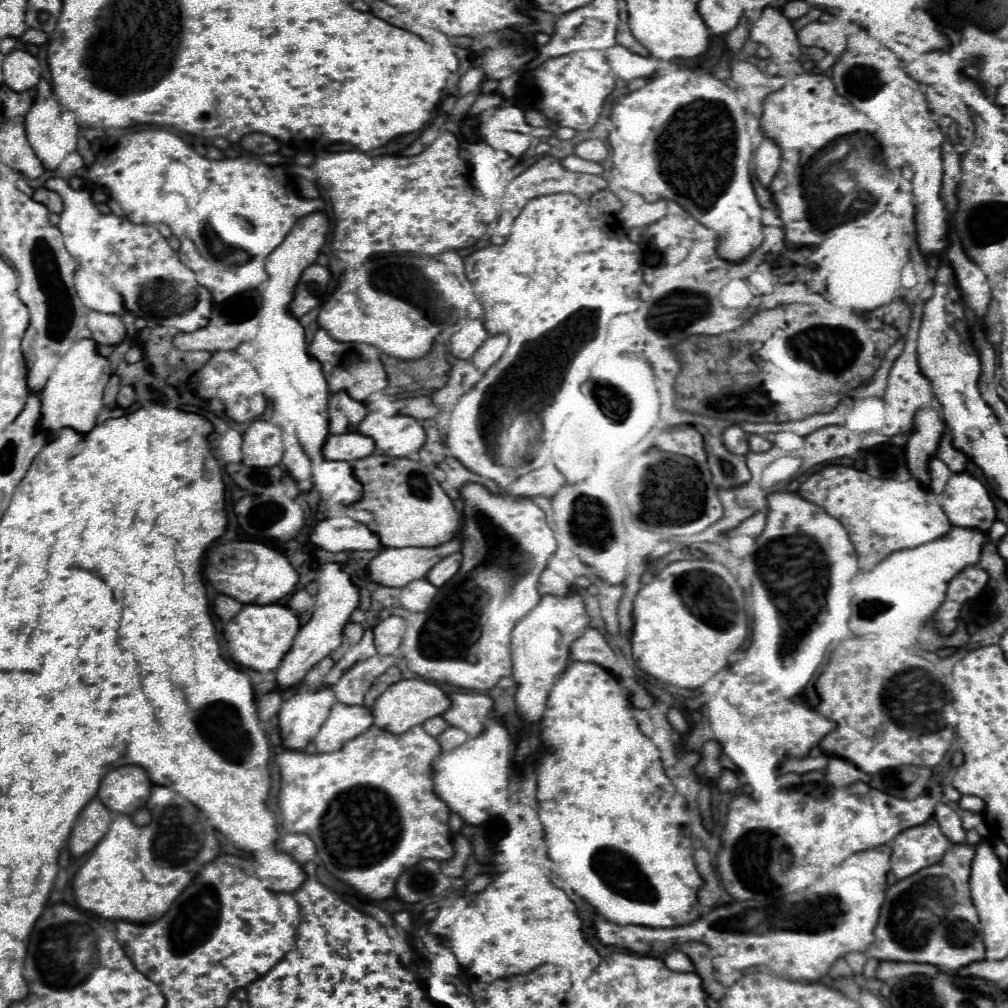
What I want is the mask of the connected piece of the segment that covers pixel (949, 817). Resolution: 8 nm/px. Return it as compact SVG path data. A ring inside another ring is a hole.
M939 803L935 807L935 819L937 819L939 827L941 827L941 833L951 843L955 843L955 845L965 843L965 831L961 827L961 819L959 819L959 815L951 807L947 807L945 803Z

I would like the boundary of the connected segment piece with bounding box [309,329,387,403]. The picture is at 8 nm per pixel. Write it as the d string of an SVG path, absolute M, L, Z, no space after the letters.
M317 329L311 345L309 355L321 363L323 375L327 377L327 385L331 393L345 391L351 399L363 403L371 393L381 391L387 387L387 375L383 369L383 363L379 359L379 353L373 349L373 345L365 343L339 343L331 339L323 329Z

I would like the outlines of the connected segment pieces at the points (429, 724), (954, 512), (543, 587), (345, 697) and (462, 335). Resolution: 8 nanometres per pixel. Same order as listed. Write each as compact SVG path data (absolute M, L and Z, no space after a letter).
M431 717L431 721L425 721L425 723L423 723L423 729L425 729L429 735L433 735L433 737L437 737L439 733L443 733L447 727L449 727L449 725L447 725L447 721L443 721L443 717Z
M955 473L941 495L951 525L987 533L995 521L995 505L985 485L969 473Z
M545 569L539 577L539 593L545 595L565 595L569 589L569 581L565 581L561 575L557 575L553 569Z
M373 655L363 663L353 665L337 685L333 685L333 693L343 705L361 705L371 683L385 673L391 665L395 665L393 655Z
M481 319L467 321L453 337L451 337L451 355L457 359L469 359L479 345L487 339L487 331Z

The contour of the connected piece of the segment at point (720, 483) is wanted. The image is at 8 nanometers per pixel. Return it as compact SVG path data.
M703 433L703 441L705 441L705 453L707 453L707 463L713 475L713 483L717 487L729 489L749 481L751 475L745 465L745 459L727 451L721 437Z

